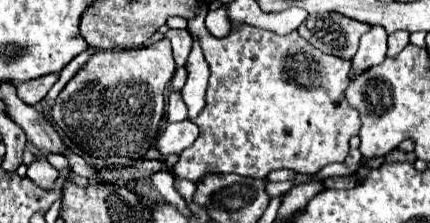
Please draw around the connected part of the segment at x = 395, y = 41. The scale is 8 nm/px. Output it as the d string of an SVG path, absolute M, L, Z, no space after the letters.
M400 31L400 33L394 33L392 37L388 37L388 57L396 57L406 45L408 45L408 37L410 37L410 33L404 33L404 31Z

